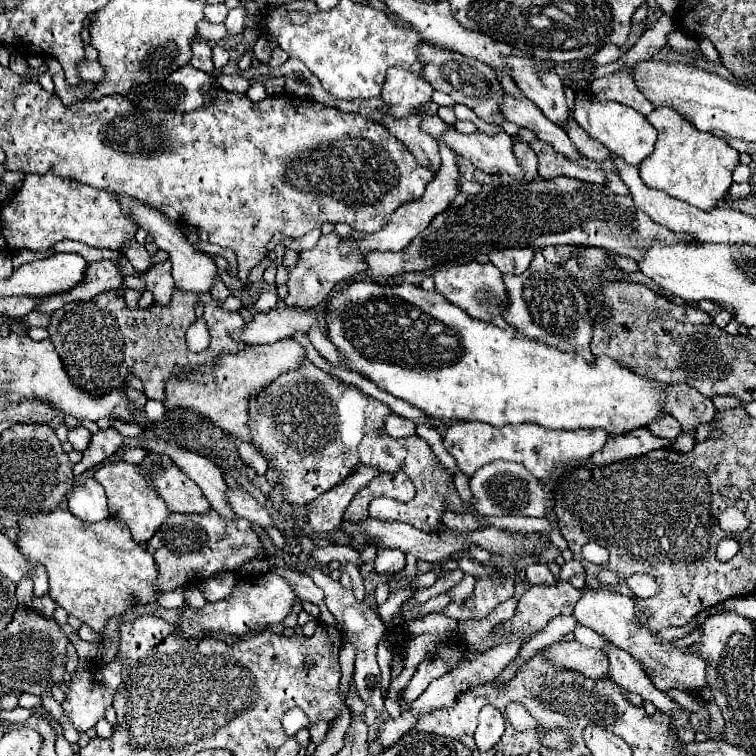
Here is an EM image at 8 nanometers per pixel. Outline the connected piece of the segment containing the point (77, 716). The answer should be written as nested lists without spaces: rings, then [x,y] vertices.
[[[117,658],[113,662],[109,662],[105,668],[99,668],[99,666],[93,666],[89,670],[83,670],[83,672],[75,672],[71,676],[71,682],[69,682],[69,692],[67,692],[67,700],[63,702],[63,710],[65,714],[69,716],[69,720],[73,722],[73,726],[77,730],[89,730],[91,726],[97,724],[99,718],[105,716],[105,708],[109,704],[113,704],[113,696],[115,696],[115,690],[117,686],[120,686],[122,682],[122,665]]]

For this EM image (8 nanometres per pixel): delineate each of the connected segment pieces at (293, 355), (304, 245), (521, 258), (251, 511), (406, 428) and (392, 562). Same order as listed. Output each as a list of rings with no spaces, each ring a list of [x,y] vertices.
[[[283,338],[275,344],[265,346],[249,346],[239,354],[223,354],[215,360],[215,366],[203,366],[197,374],[191,374],[185,380],[169,378],[165,408],[191,408],[207,416],[215,426],[237,436],[241,442],[255,446],[249,432],[249,394],[261,390],[261,386],[275,380],[279,374],[295,370],[303,362],[307,362],[307,352],[295,338]]]
[[[312,230],[298,239],[285,238],[281,244],[287,250],[294,250],[297,253],[301,253],[314,247],[319,241],[321,235],[321,230]]]
[[[507,248],[507,250],[493,250],[489,260],[503,272],[503,274],[521,274],[529,268],[533,260],[533,248]]]
[[[229,488],[227,500],[229,500],[233,512],[239,514],[241,518],[247,518],[249,522],[253,522],[253,524],[257,524],[257,526],[261,526],[261,528],[271,528],[271,526],[273,526],[271,514],[269,514],[255,498],[251,498],[249,492],[245,492],[245,490],[241,490],[241,488],[239,488],[239,490]]]
[[[389,414],[383,422],[383,432],[391,438],[405,438],[405,436],[413,436],[415,434],[415,422],[401,418],[397,414]]]
[[[380,549],[374,562],[374,570],[379,574],[394,574],[404,569],[405,554],[399,550]]]

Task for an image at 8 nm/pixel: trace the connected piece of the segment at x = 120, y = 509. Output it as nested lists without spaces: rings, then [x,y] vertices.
[[[123,460],[115,464],[105,464],[95,472],[93,478],[105,488],[105,494],[109,498],[111,518],[123,520],[131,528],[133,540],[139,544],[145,544],[147,540],[151,540],[151,536],[159,530],[161,524],[165,524],[165,520],[171,514],[167,510],[165,500],[161,500],[161,496],[157,496],[157,490],[141,476],[141,468],[137,464],[123,462]]]

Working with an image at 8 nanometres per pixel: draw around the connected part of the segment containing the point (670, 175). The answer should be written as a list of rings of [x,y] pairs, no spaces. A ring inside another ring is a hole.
[[[655,108],[647,120],[657,130],[657,142],[655,150],[639,164],[641,180],[649,188],[659,188],[701,210],[715,210],[731,186],[731,172],[739,164],[739,152],[725,140],[693,128],[673,108]]]

